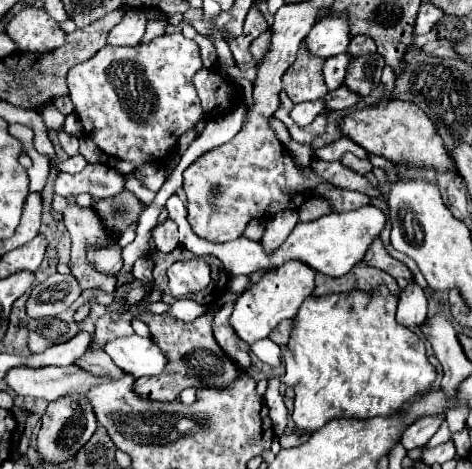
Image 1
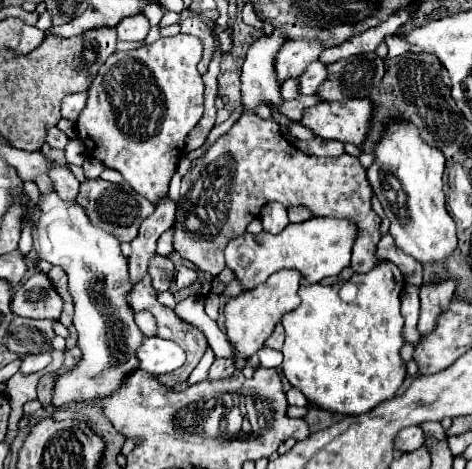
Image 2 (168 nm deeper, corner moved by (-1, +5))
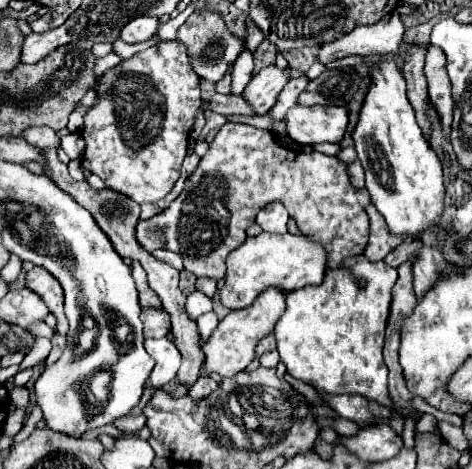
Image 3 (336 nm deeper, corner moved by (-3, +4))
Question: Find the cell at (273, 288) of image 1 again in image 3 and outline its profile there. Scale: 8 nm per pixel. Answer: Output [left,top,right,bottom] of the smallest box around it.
[202,288,286,378]

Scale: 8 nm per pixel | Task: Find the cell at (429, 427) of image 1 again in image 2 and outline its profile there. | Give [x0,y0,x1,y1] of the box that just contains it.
[396,427,424,451]

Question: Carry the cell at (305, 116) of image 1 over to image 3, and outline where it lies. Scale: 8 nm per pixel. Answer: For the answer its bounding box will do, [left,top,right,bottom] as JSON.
[136,122,370,280]

